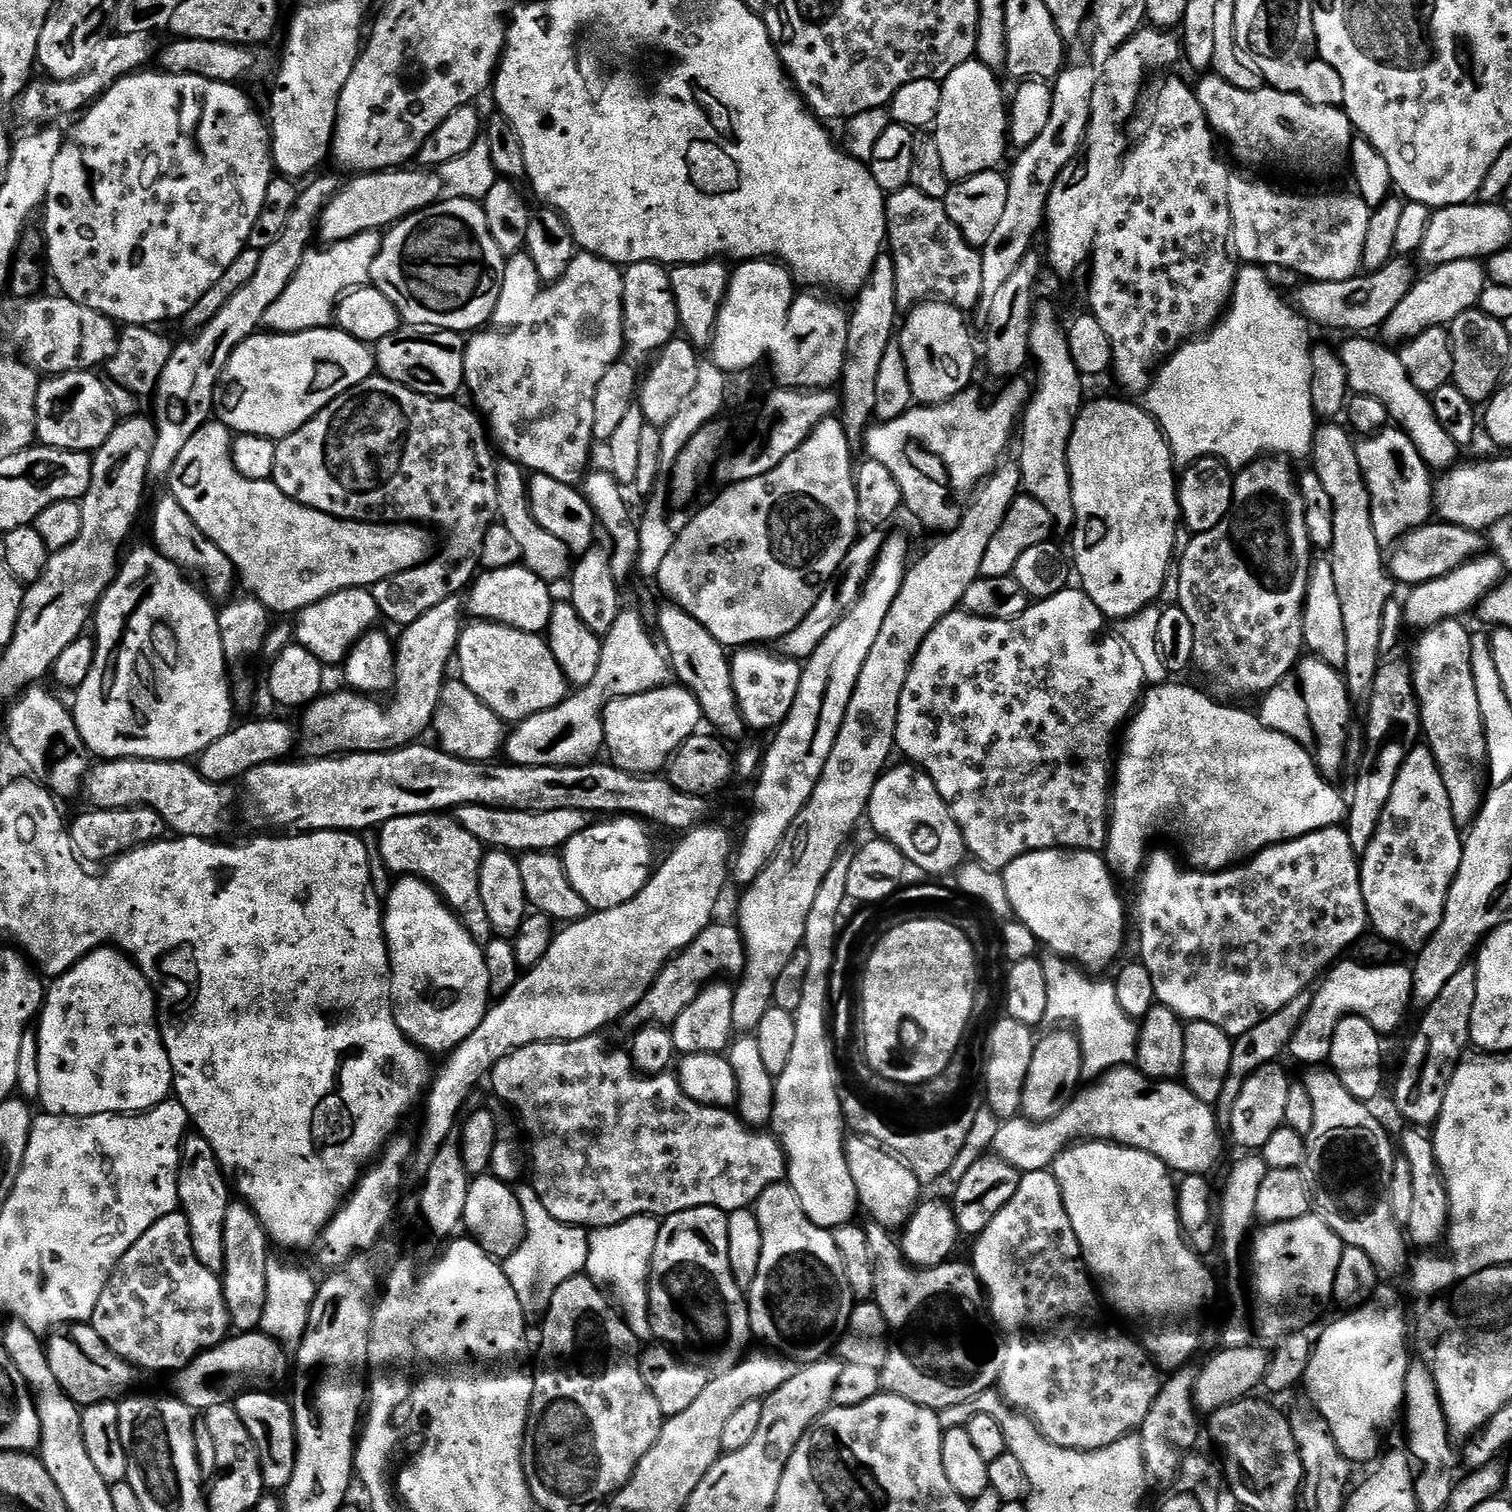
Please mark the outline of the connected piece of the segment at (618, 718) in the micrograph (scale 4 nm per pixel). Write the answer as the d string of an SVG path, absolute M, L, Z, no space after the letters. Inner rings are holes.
M667 684L654 691L618 698L604 705L604 742L611 763L637 776L660 774L669 760L691 736L697 735L704 717L698 698L680 684Z

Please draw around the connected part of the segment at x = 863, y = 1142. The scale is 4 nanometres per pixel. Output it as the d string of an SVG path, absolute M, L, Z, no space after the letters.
M849 1135L844 1149L848 1165L854 1174L863 1211L868 1211L872 1215L871 1219L884 1228L903 1229L922 1200L922 1195L920 1196L922 1181L914 1174L914 1170L910 1170L899 1156L889 1152L876 1141L869 1140L867 1136Z

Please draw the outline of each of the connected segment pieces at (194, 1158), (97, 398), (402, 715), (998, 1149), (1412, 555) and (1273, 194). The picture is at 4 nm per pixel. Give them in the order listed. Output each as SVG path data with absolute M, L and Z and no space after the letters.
M189 1134L180 1149L180 1177L178 1198L184 1217L190 1222L194 1252L198 1260L211 1272L219 1273L224 1267L224 1227L230 1203L230 1181L220 1169L218 1158L206 1138Z
M95 371L67 372L45 379L41 383L40 396L36 399L36 439L43 447L93 454L110 438L118 423L118 417L110 402L108 384L100 381L96 375Z
M459 595L446 598L438 606L427 610L420 618L409 624L400 633L400 641L394 644L396 653L396 683L391 693L392 705L388 712L379 704L379 699L368 694L361 694L355 690L321 694L303 709L304 715L304 756L308 758L335 758L341 754L353 752L395 752L397 748L407 748L424 731L429 731L436 715L436 707L440 705L440 695L446 683L444 667L453 663L458 652L462 623L460 615L465 615L466 604Z
M1125 1066L1123 1068L1111 1068L1109 1072L1105 1072L1103 1076L1099 1077L1088 1089L1077 1091L1076 1095L1072 1097L1072 1101L1066 1106L1066 1110L1062 1110L1062 1114L1058 1114L1054 1118L1049 1120L1042 1120L1039 1122L1033 1122L1023 1114L1017 1114L1011 1118L1005 1119L1001 1123L1000 1128L996 1132L996 1137L992 1143L991 1151L995 1153L999 1159L1004 1160L1010 1166L1020 1169L1021 1173L1027 1172L1043 1172L1051 1169L1052 1164L1067 1150L1077 1142L1083 1142L1086 1140L1107 1140L1114 1144L1125 1144L1128 1148L1137 1148L1143 1152L1149 1152L1154 1154L1154 1158L1158 1158L1171 1170L1173 1173L1179 1174L1181 1177L1185 1176L1208 1176L1212 1174L1212 1171L1220 1164L1220 1159L1224 1156L1224 1144L1220 1141L1220 1131L1222 1131L1221 1125L1218 1123L1217 1113L1214 1111L1213 1105L1202 1102L1202 1098L1198 1098L1190 1091L1188 1085L1183 1082L1177 1082L1175 1080L1152 1080L1148 1076L1144 1076L1140 1073L1139 1067Z
M1429 522L1408 532L1391 545L1386 567L1393 579L1407 586L1425 584L1461 568L1485 551L1485 537L1479 532L1443 522Z
M1233 175L1228 181L1228 193L1232 219L1230 248L1237 261L1269 269L1289 268L1292 272L1301 272L1308 280L1342 282L1361 275L1366 230L1370 226L1373 209L1355 191L1312 192L1307 196L1304 192L1283 192L1264 180L1247 180L1244 176Z

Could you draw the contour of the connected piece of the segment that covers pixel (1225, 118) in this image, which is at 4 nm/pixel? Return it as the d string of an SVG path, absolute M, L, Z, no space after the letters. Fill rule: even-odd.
M1215 74L1201 76L1204 77L1194 84L1198 102L1202 102L1202 110L1208 115L1208 124L1213 133L1232 147L1238 159L1249 160L1252 164L1289 164L1304 172L1332 172L1343 160L1345 163L1349 159L1354 129L1343 107L1314 106L1306 103L1295 91L1279 92L1271 86L1247 92L1238 90L1238 86L1230 86L1230 82Z

